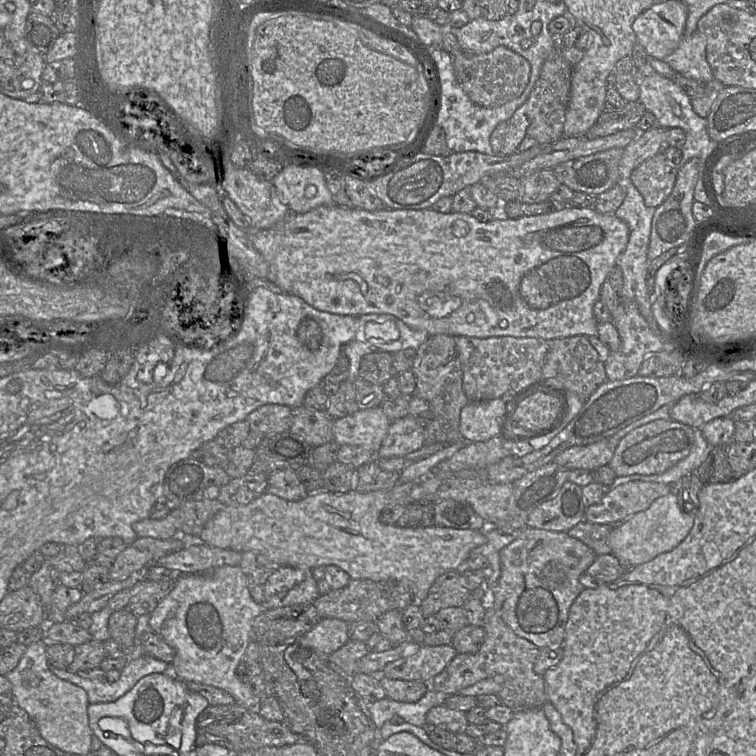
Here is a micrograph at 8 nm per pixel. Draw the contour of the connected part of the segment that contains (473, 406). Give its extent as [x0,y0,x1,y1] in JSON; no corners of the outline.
[460,398,505,442]

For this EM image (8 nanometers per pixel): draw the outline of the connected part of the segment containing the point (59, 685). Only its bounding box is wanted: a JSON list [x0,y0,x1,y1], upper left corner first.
[6,640,94,754]

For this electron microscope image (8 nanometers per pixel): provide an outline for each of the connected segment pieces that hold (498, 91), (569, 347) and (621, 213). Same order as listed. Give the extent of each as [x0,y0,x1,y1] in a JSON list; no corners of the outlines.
[[440,25,531,108],[537,334,607,401],[614,179,660,333]]

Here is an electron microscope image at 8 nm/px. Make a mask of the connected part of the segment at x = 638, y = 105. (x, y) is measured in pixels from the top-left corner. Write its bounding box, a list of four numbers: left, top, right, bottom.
[585,100,645,139]

